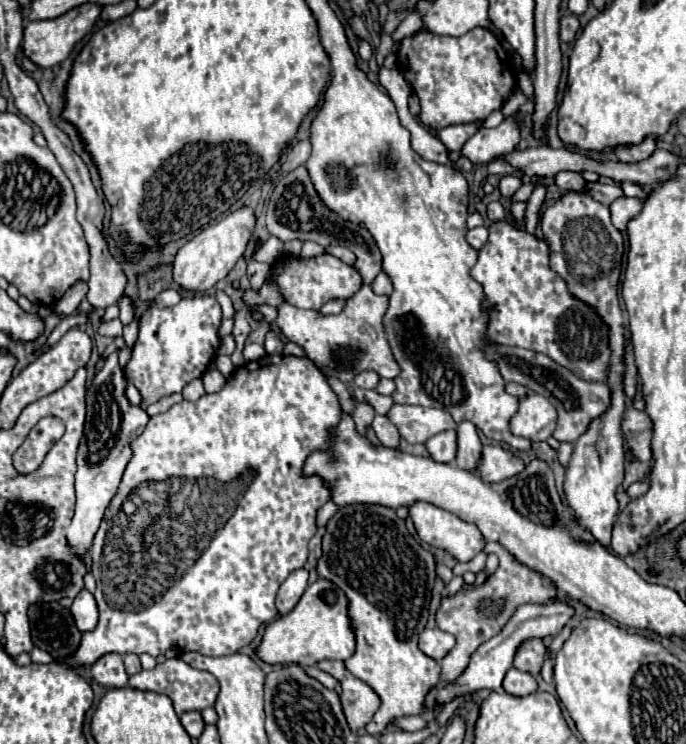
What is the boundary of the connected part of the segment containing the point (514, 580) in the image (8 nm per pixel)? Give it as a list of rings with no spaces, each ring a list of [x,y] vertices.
[[[486,543],[484,551],[498,555],[500,567],[496,569],[496,573],[492,577],[488,577],[474,591],[460,589],[454,597],[442,599],[442,605],[436,613],[438,627],[456,637],[456,645],[440,661],[440,665],[442,665],[440,679],[442,681],[458,679],[466,671],[468,661],[470,661],[472,653],[476,651],[476,647],[480,647],[480,643],[498,635],[518,605],[522,605],[522,603],[546,603],[558,593],[558,591],[554,591],[554,585],[550,579],[544,579],[542,575],[536,575],[534,571],[528,571],[528,567],[516,563],[512,559],[512,555],[508,555],[508,551],[504,551],[504,547],[500,547],[500,543]]]

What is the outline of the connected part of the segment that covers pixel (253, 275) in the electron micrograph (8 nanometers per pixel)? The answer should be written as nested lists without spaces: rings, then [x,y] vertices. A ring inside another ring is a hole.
[[[254,257],[248,261],[248,279],[250,279],[250,285],[252,285],[254,291],[260,291],[260,287],[264,285],[268,269],[270,269],[270,265],[258,263]]]

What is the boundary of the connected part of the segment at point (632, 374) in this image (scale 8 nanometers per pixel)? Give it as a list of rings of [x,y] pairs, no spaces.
[[[630,345],[626,347],[626,357],[624,357],[624,363],[626,363],[626,373],[624,373],[624,391],[626,395],[632,399],[634,393],[636,393],[636,367],[634,367],[634,359],[632,359],[632,349]]]

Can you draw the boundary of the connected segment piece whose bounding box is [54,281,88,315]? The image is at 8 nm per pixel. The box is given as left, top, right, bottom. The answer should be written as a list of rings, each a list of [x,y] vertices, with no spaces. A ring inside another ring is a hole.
[[[84,281],[72,285],[72,287],[64,293],[64,297],[56,303],[54,313],[56,313],[56,315],[72,315],[72,313],[78,309],[80,301],[86,297],[86,291],[88,291],[88,285],[86,285]]]

